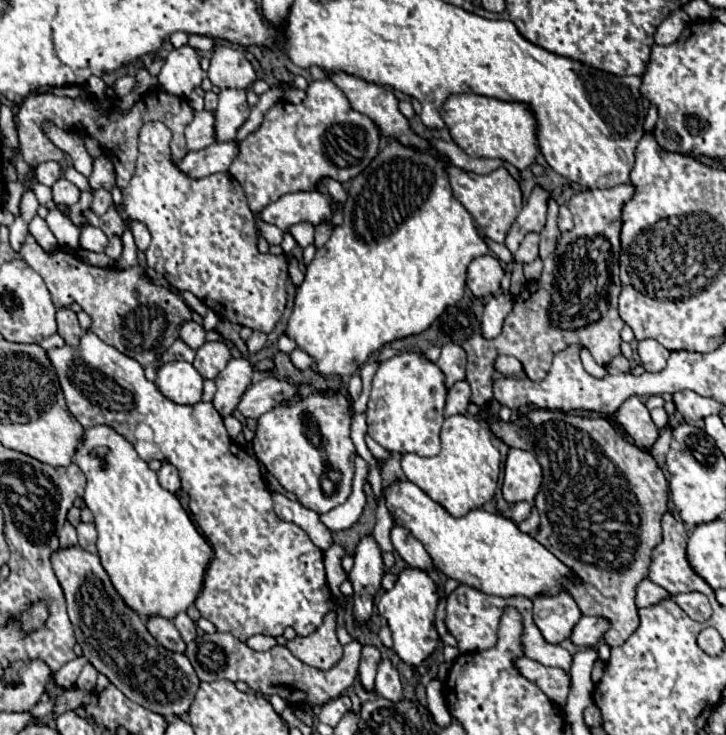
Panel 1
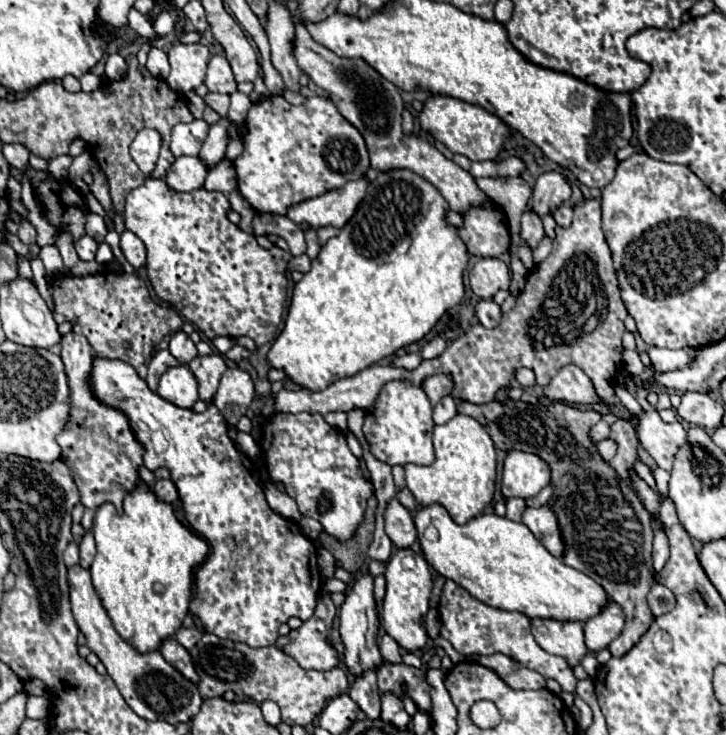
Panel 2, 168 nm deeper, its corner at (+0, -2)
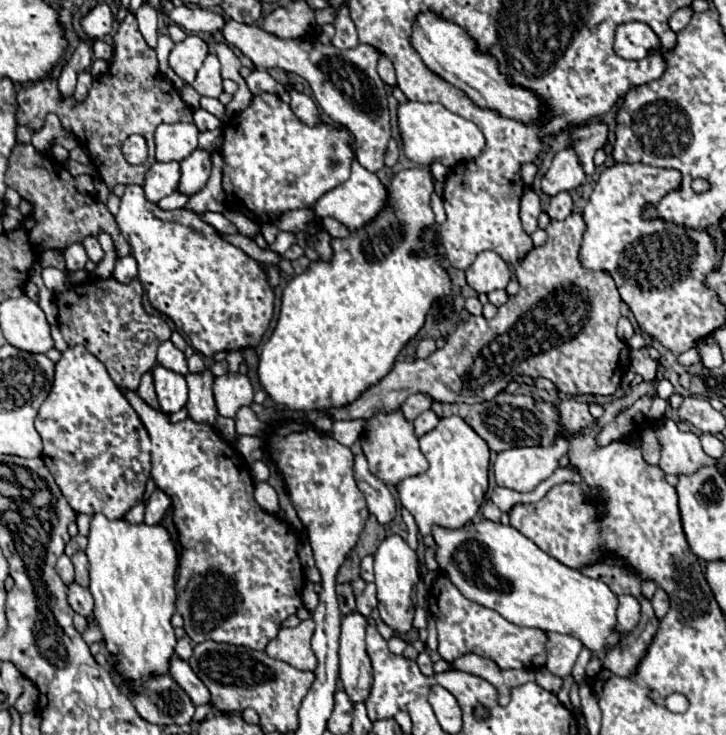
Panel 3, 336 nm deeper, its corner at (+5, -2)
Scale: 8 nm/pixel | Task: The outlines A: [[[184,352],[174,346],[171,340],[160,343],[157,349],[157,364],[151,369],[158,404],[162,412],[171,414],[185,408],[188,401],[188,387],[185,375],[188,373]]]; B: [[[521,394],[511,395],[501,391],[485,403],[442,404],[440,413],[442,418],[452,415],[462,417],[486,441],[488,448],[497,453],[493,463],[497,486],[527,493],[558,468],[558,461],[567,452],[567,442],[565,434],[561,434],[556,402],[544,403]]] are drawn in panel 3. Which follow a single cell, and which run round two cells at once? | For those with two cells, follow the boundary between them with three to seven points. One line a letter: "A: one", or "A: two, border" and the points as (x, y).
A: two, border (157, 364), (161, 364), (169, 370), (184, 376)
B: two, border (561, 435), (550, 445), (514, 446), (497, 453)

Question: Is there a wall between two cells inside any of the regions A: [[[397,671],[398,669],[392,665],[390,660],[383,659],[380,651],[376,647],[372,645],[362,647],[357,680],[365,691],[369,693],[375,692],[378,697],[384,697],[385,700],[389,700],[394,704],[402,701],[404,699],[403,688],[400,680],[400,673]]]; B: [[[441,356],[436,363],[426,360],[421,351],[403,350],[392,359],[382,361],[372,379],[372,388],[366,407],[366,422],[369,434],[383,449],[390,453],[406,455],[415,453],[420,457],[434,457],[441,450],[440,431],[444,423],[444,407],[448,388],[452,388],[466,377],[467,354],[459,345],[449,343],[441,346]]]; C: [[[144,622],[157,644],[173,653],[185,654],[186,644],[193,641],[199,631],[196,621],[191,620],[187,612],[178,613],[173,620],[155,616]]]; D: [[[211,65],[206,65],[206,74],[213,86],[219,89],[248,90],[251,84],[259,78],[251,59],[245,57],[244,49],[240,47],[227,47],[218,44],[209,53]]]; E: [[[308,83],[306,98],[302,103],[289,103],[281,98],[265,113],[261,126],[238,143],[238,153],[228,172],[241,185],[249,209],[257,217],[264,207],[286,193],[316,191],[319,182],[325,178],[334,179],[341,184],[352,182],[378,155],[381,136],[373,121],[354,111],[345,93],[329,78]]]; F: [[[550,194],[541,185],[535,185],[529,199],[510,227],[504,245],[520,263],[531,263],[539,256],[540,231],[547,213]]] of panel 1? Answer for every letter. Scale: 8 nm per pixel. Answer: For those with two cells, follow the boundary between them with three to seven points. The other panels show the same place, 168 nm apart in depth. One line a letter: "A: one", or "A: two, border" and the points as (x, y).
A: two, border (382, 658), (378, 662), (375, 672), (374, 691)
B: two, border (436, 363), (436, 366), (443, 375), (444, 385), (447, 388)
C: two, border (173, 620), (172, 622), (177, 632), (186, 643)
D: one
E: one
F: two, border (539, 233), (529, 231), (513, 253)

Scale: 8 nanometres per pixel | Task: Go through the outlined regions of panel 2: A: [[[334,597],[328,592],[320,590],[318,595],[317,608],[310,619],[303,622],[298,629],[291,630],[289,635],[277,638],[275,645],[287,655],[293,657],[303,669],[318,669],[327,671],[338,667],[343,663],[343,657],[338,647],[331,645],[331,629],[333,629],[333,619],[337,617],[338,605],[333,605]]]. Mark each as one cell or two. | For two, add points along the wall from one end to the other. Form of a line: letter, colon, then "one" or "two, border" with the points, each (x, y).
A: one

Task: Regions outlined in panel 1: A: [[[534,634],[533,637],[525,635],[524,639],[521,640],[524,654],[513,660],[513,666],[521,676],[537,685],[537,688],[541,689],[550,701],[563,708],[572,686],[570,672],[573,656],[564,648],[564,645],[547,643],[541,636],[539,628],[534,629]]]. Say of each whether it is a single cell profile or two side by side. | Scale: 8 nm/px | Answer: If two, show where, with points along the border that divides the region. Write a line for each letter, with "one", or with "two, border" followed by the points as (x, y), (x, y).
A: two, border (524, 654), (542, 664), (562, 668), (569, 674)

